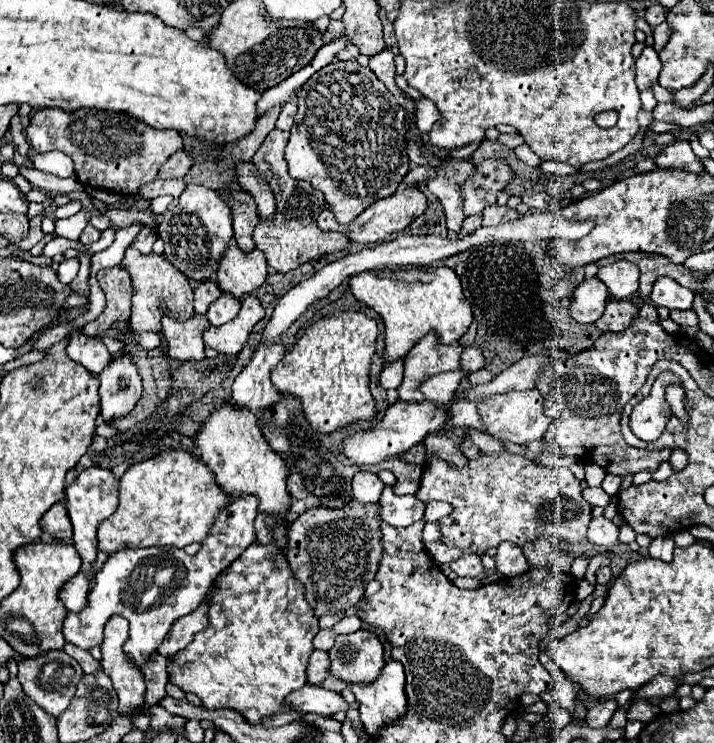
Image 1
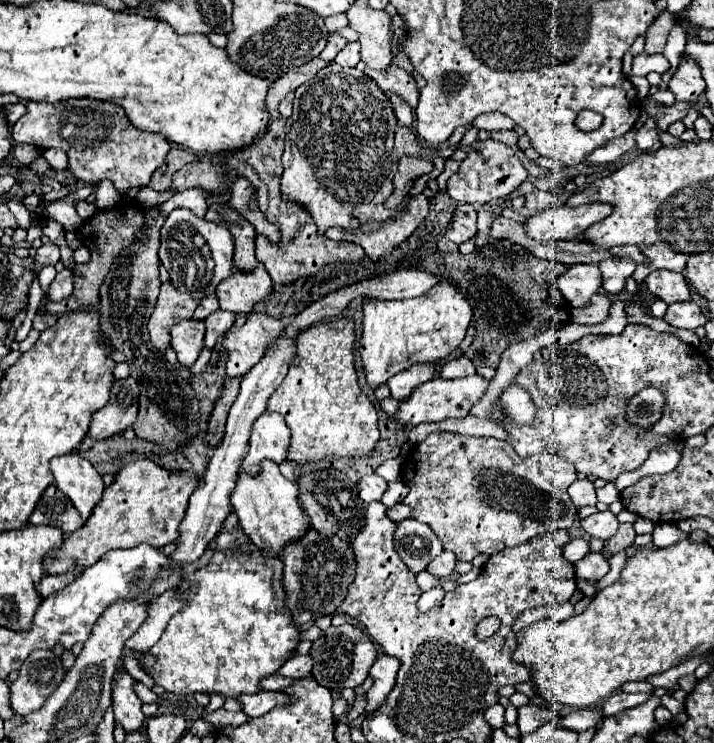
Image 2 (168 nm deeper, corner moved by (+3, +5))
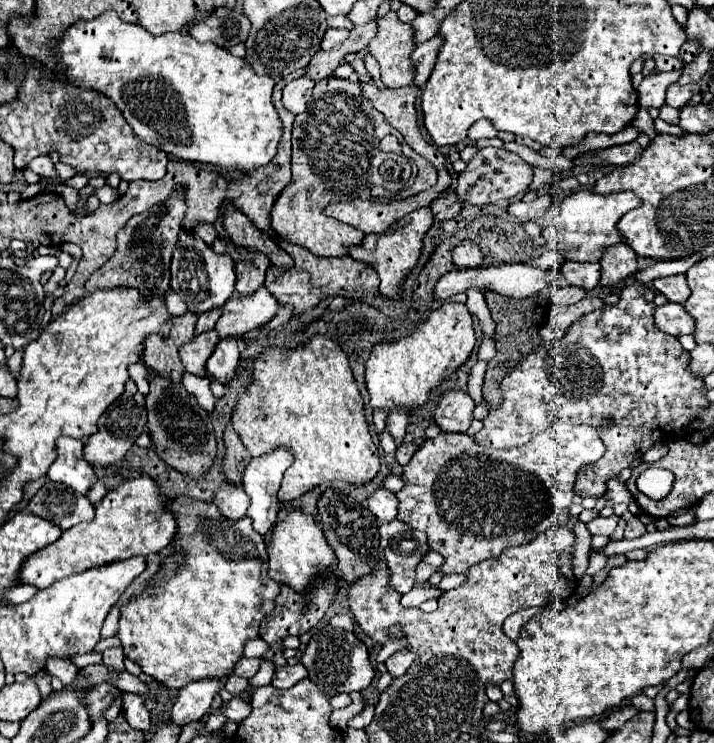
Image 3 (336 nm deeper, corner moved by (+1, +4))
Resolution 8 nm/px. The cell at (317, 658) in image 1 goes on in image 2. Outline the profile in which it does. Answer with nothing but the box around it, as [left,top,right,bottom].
[278,654,312,680]

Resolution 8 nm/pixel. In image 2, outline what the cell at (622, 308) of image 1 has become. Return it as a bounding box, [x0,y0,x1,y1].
[570,294,610,324]

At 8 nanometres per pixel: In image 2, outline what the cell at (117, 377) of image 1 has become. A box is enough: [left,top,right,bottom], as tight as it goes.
[90,378,138,440]

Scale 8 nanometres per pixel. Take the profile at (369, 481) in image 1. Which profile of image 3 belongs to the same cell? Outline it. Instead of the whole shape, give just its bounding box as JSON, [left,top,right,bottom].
[368,487,398,523]

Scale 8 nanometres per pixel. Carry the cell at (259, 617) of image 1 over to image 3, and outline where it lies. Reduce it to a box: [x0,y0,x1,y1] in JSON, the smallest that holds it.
[118,497,280,689]

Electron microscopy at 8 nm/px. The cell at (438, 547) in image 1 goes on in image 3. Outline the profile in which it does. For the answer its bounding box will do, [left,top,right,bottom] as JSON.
[380,519,430,593]

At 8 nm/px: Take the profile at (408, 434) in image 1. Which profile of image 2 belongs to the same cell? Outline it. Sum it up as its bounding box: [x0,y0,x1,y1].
[396,374,488,426]

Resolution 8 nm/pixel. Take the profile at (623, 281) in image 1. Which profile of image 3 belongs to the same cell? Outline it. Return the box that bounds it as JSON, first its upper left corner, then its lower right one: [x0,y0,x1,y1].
[600,243,640,287]

